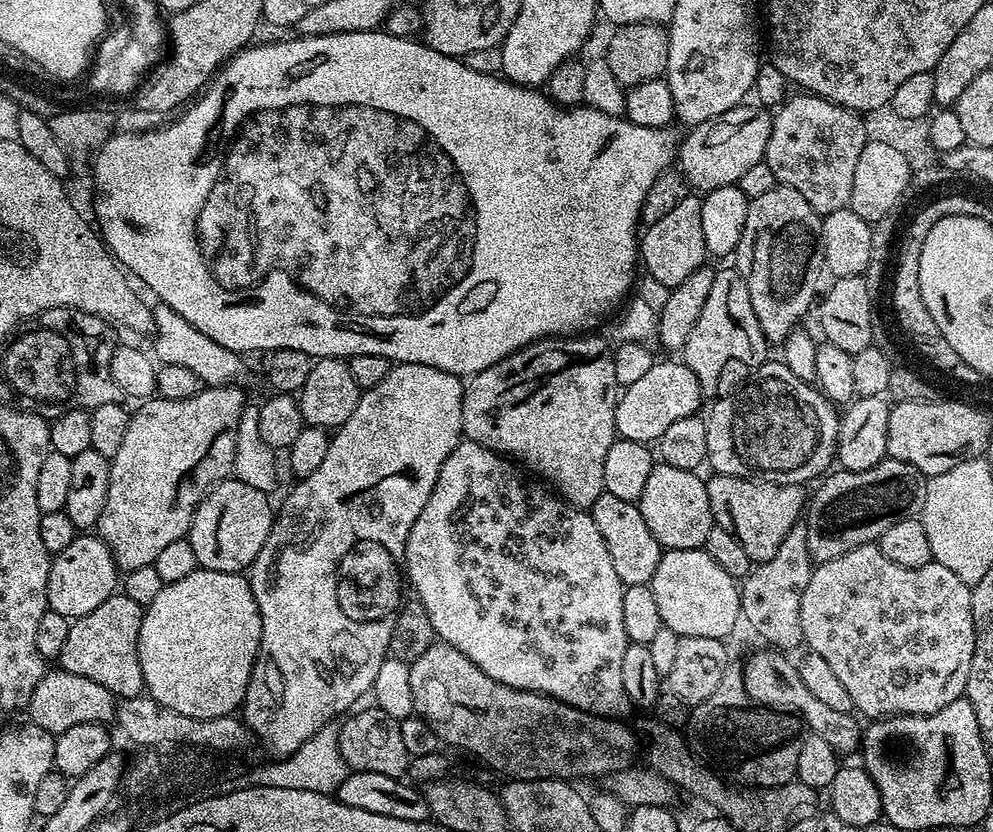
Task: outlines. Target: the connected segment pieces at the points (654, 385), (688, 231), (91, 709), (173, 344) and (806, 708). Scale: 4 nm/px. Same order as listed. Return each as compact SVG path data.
M664 359L668 360L661 364L660 361L654 362L650 370L646 370L646 375L619 393L616 401L616 435L619 439L651 445L674 422L701 411L702 393L694 370L690 370L682 362L676 361L675 364L672 361L675 359Z
M695 195L684 196L682 202L674 206L674 210L658 218L658 222L647 225L638 240L638 260L643 271L645 268L652 275L653 282L661 284L664 290L677 288L679 284L686 282L686 278L690 278L690 274L694 274L694 270L703 268L706 264L708 251L706 250L706 238L702 234L702 199L699 195Z
M45 671L38 686L34 686L34 694L26 709L27 715L32 715L29 716L31 723L57 737L70 730L70 726L82 726L82 722L108 726L115 721L118 700L110 690L106 690L106 686L98 686L98 682L90 682L90 678L82 678L82 674L55 671Z
M159 303L153 307L153 331L154 337L156 336L153 353L157 361L168 365L185 366L186 370L197 374L201 383L207 387L235 383L244 368L243 357L239 353L219 346L212 338L207 338L206 334L194 329L194 326L165 304Z
M764 650L768 652L752 652L748 656L748 661L742 664L744 674L744 685L750 694L750 698L758 704L763 704L766 708L775 708L777 712L790 712L800 717L804 721L807 731L813 736L823 738L836 751L837 756L847 758L852 751L857 751L858 745L862 740L862 732L858 727L856 729L857 717L852 712L843 712L842 710L833 710L826 706L818 697L802 683L802 678L798 674L796 664L788 661L787 655L781 654L776 650Z

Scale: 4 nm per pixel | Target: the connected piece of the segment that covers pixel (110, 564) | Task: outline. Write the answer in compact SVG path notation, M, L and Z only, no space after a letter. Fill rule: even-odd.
M78 534L66 550L52 556L50 574L46 582L48 611L69 618L85 616L90 610L98 610L106 598L117 595L118 569L106 542L96 534Z

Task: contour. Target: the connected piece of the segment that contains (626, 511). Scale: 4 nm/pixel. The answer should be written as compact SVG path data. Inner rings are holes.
M604 491L592 503L590 515L594 518L594 526L598 526L598 534L602 534L602 542L606 542L606 550L610 550L610 563L620 581L625 586L651 584L654 570L658 570L662 549L658 538L650 534L650 526L646 526L646 518L642 518L639 503L625 502L623 498Z

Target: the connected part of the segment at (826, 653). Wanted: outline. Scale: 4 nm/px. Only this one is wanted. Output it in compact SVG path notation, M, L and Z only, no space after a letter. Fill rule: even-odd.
M879 543L863 544L830 562L816 564L810 574L810 582L806 582L806 590L802 594L802 610L800 611L800 625L804 635L803 643L807 651L818 654L830 662L834 675L846 686L852 699L852 707L861 717L883 718L885 716L929 716L942 706L950 706L950 702L961 699L968 691L970 678L970 662L974 658L976 645L976 631L974 630L974 614L972 613L972 589L954 570L946 570L946 566L930 563L921 568L907 568L898 566L898 562L890 562L886 554L882 554Z

